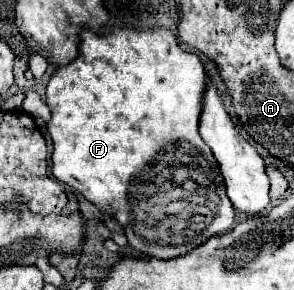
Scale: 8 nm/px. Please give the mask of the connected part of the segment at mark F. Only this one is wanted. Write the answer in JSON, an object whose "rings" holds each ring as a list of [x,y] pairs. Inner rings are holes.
{"rings":[[[120,28],[102,36],[84,30],[78,58],[58,68],[48,82],[44,102],[52,112],[48,132],[54,142],[54,178],[78,190],[98,210],[110,212],[122,226],[128,244],[144,256],[162,260],[184,256],[234,224],[234,208],[226,196],[218,162],[198,134],[206,82],[200,58],[182,50],[166,28]],[[148,166],[154,166],[154,174],[142,174]]]}

